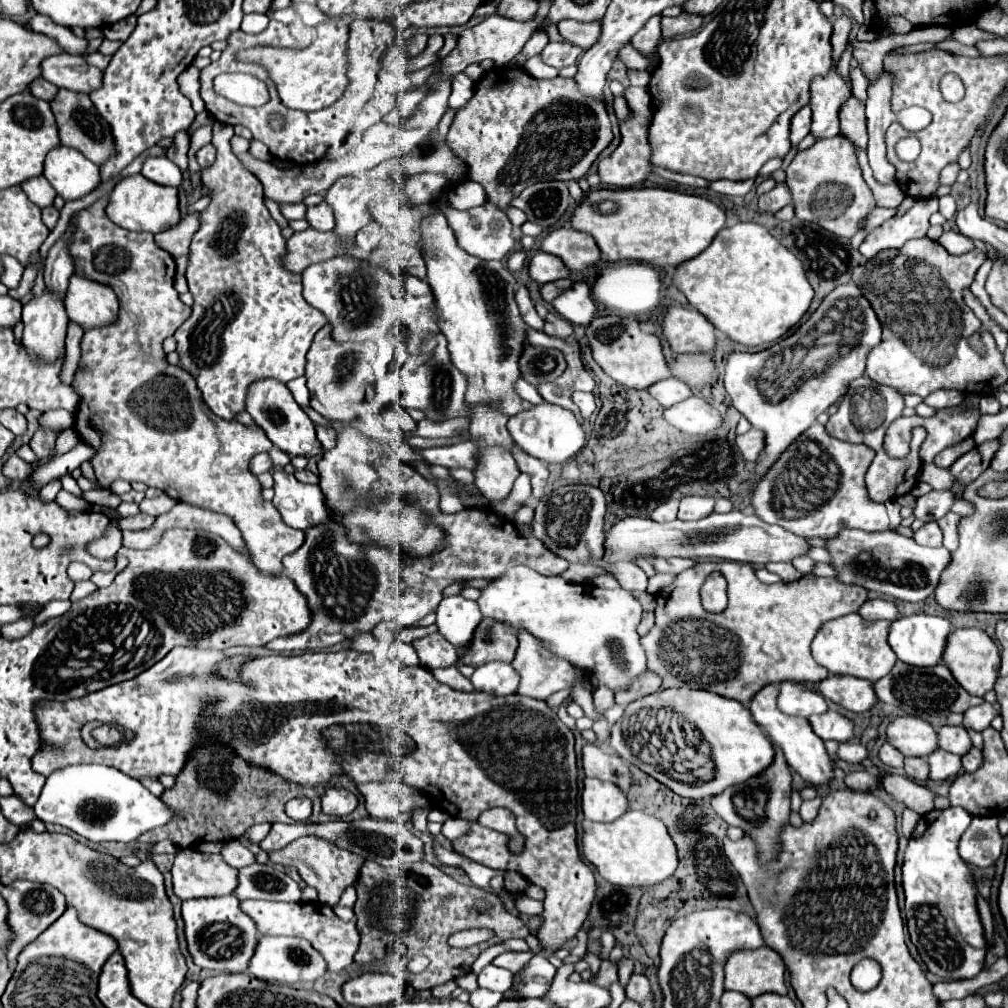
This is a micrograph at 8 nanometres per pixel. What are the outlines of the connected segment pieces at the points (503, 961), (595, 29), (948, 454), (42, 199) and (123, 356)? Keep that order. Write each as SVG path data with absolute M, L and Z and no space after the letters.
M527 951L527 953L503 953L503 955L499 955L493 961L493 965L503 967L503 969L509 969L513 973L519 973L519 969L525 967L525 961L529 961L531 955L533 955L531 951Z
M563 19L557 23L557 29L561 33L563 39L571 41L573 45L583 47L585 51L597 41L599 37L599 23L595 25L585 25L581 21L571 21L571 19Z
M967 437L965 441L961 441L961 443L957 443L957 445L951 445L951 447L947 447L947 449L943 449L937 457L935 457L935 465L937 467L951 467L961 455L965 455L967 451L971 451L975 447L975 443L973 443L973 437Z
M43 175L31 177L31 179L25 181L21 187L23 187L23 191L27 193L27 197L29 197L35 205L39 205L41 209L53 205L53 199L55 199L55 195L57 195L55 189L49 185L49 181L47 181Z
M103 197L73 217L77 223L77 233L73 237L75 241L71 241L75 271L93 281L105 281L111 285L121 305L121 313L113 323L87 329L83 333L81 359L71 383L75 393L81 397L77 407L79 415L75 413L73 425L81 441L95 451L89 463L93 465L97 481L103 489L109 489L115 479L125 479L129 483L141 481L149 487L165 491L175 501L229 515L243 535L251 561L263 573L277 575L281 571L281 559L297 551L305 537L301 531L285 525L279 511L261 497L261 483L249 469L251 459L257 453L269 451L273 443L257 425L243 425L239 421L225 421L211 415L201 399L201 391L197 389L193 375L179 365L167 363L163 341L171 337L191 313L191 307L179 299L179 293L173 287L175 261L167 251L155 245L151 233L133 233L113 225L105 215L105 205L107 199Z

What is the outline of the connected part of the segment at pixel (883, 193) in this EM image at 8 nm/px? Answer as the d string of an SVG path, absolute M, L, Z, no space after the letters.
M858 147L854 148L859 165L863 172L863 178L872 190L876 204L885 208L898 207L906 197L904 191L897 183L890 185L881 185L877 183L875 178L872 176L873 173L869 166L866 149L859 149Z

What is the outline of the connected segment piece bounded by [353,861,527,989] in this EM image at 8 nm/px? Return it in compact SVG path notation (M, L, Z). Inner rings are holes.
M365 861L355 881L357 901L353 905L353 911L357 917L357 929L361 937L377 937L377 921L381 921L381 929L385 929L385 937L389 937L389 941L397 941L397 945L401 945L401 953L429 957L431 963L423 973L419 975L407 973L407 981L415 989L431 989L435 985L467 975L477 955L489 945L495 945L513 937L527 937L527 927L515 915L503 909L501 899L493 891L485 891L473 885L461 885L431 863L409 865L405 869L405 881L399 881L391 873L393 871L389 871L387 867L381 867L379 863ZM479 899L485 899L489 903L487 911L477 909L475 901ZM477 915L483 915L481 929L491 929L495 937L491 941L485 941L467 949L451 947L447 939L457 931L473 929L471 923L475 925Z

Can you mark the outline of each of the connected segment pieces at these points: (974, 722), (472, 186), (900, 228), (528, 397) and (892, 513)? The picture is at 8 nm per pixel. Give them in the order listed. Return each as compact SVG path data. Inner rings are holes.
M981 703L981 705L977 705L977 707L971 707L971 709L965 713L963 727L981 731L981 729L989 727L991 719L997 717L999 713L1001 713L1001 705L999 705L999 703Z
M465 183L449 193L449 203L455 209L471 209L485 203L485 191L481 191L481 185L477 183Z
M937 197L919 199L905 215L885 221L879 229L867 235L861 243L859 253L863 257L873 257L883 249L901 249L909 239L927 237L929 217L937 211Z
M517 381L517 393L519 393L519 397L521 399L525 399L525 401L529 401L533 405L538 405L543 403L543 397L539 395L539 391L533 387L533 385L529 385L529 383L525 383L525 381Z
M889 499L885 502L887 508L887 514L890 519L889 529L896 531L896 528L900 525L902 518L900 516L901 506L895 499Z

